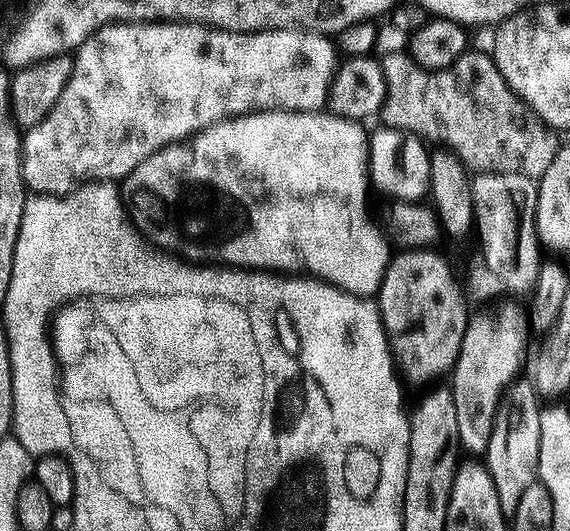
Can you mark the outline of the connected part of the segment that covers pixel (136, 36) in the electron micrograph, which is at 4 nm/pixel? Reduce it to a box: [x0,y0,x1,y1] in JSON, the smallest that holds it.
[22,22,338,196]

